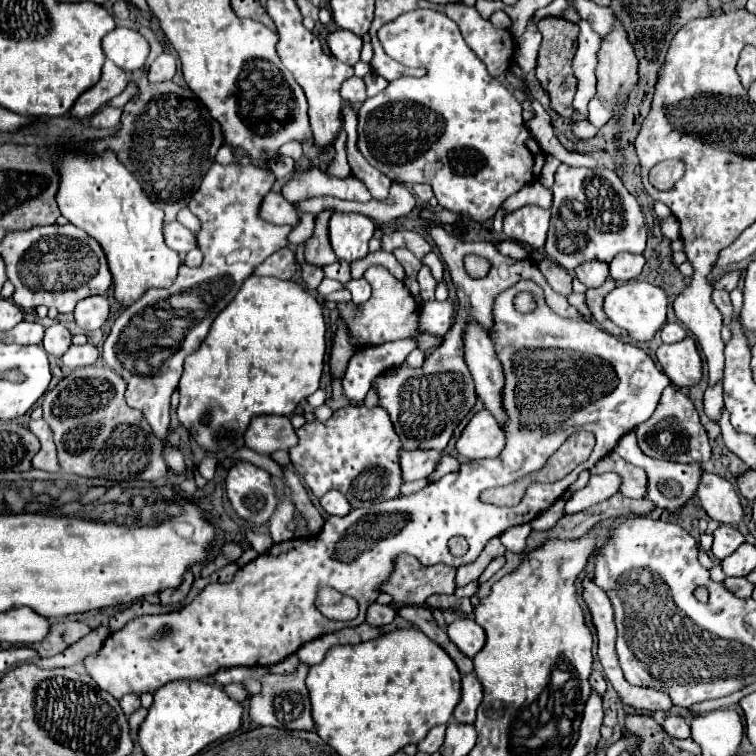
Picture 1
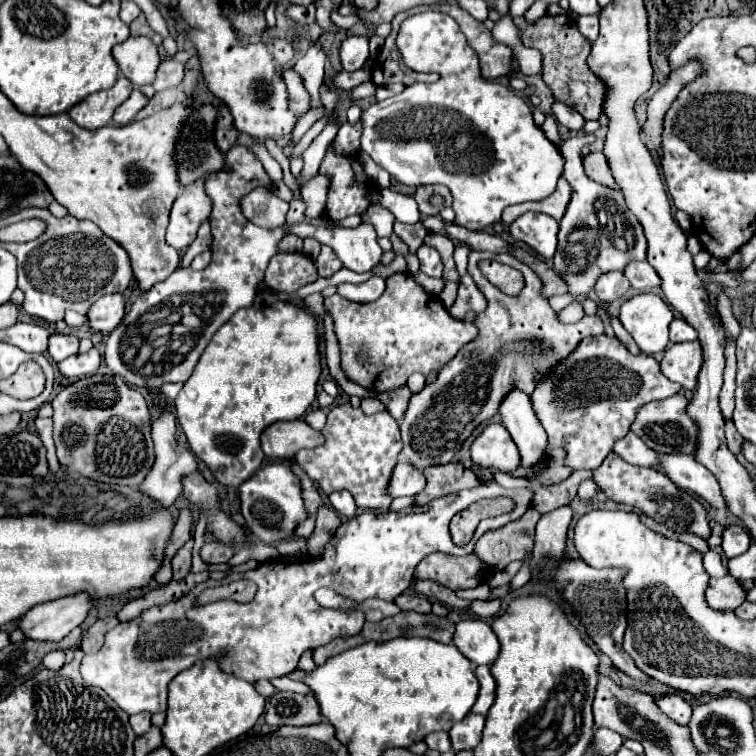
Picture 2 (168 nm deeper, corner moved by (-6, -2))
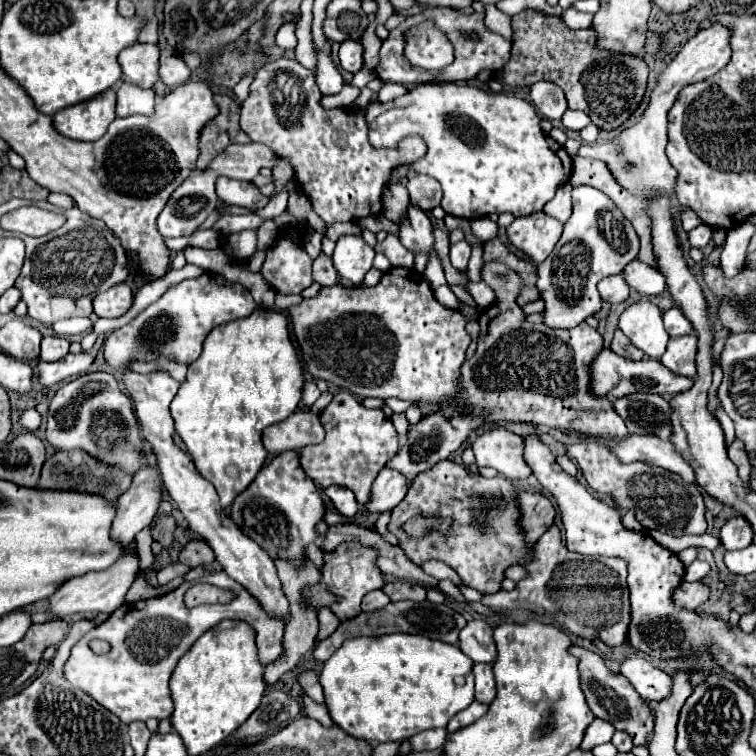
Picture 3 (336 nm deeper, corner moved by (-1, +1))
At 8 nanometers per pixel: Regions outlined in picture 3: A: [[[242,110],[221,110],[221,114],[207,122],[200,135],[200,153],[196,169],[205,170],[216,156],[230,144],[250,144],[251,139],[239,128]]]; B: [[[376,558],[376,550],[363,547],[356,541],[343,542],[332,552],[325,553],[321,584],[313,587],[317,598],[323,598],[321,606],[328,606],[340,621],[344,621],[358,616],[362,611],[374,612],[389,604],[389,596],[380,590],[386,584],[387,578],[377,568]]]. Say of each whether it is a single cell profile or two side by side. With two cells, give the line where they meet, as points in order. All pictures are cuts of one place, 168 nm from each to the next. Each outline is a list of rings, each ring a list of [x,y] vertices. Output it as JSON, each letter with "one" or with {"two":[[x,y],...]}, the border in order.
{"A":"one","B":{"two":[[379,589],[369,591],[361,599],[360,607],[362,610]]}}

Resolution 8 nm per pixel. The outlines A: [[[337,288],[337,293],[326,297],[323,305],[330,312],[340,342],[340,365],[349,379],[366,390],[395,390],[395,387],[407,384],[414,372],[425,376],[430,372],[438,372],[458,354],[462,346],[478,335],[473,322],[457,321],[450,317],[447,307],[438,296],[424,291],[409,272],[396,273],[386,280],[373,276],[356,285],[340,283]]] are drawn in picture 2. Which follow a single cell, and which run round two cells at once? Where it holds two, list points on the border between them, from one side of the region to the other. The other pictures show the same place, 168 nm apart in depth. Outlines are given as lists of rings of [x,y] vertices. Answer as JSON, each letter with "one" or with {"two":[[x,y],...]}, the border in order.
{"A":{"two":[[385,280],[384,289],[381,294],[370,302],[350,300],[341,296],[337,291]]}}

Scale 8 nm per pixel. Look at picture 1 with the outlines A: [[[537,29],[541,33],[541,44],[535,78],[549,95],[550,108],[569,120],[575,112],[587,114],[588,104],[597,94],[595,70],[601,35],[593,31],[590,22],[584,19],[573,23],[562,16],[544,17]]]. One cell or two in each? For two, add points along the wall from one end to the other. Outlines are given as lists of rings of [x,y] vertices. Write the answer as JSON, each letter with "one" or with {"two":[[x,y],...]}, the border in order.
{"A":{"two":[[577,23],[576,49],[572,59],[572,71],[576,80],[572,100],[575,111]]}}

